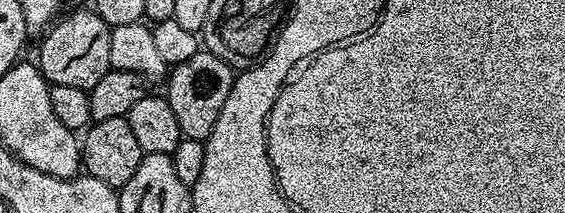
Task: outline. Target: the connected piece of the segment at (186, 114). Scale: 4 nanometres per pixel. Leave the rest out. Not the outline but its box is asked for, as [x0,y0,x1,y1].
[164,48,235,140]

